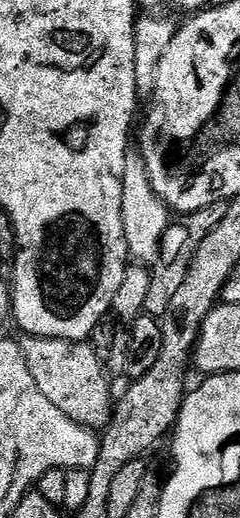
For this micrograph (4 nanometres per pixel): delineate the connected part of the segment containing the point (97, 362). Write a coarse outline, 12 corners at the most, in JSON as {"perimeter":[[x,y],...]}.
{"perimeter":[[20,342],[39,391],[85,429],[113,420],[106,362],[90,342]]}

